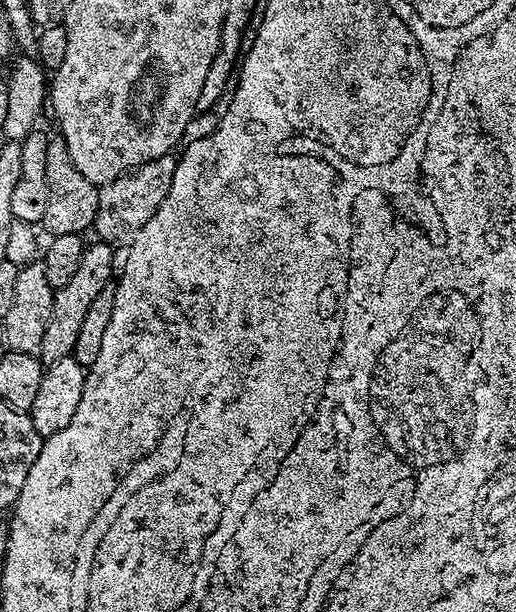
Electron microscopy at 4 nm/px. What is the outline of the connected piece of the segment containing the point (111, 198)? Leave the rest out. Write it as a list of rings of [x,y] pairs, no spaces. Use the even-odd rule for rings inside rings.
[[[169,154],[162,158],[154,158],[133,168],[130,172],[114,178],[109,184],[99,185],[98,214],[94,232],[97,232],[103,243],[113,246],[127,246],[132,239],[146,226],[146,222],[154,214],[154,210],[166,198],[166,190],[170,190],[170,182],[174,182],[174,170],[176,169],[177,157]]]

